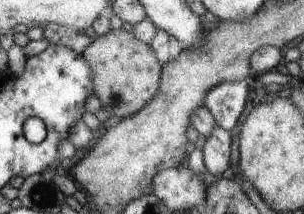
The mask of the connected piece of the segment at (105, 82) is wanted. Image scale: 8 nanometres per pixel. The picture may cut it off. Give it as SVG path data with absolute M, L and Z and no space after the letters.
M111 29L107 34L97 36L81 54L90 63L93 95L100 100L101 109L113 115L115 121L138 113L158 95L164 66L153 48L132 32Z

